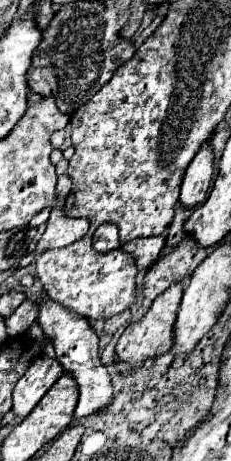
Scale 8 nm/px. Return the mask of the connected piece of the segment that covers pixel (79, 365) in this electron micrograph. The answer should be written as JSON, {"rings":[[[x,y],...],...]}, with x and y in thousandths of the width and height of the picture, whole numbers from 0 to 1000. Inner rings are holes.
{"rings":[[[199,646],[190,655],[165,659],[165,690],[156,690],[156,698],[190,716],[190,725],[234,738],[251,785],[338,829],[346,868],[338,868],[338,881],[329,881],[329,907],[450,894],[476,881],[476,872],[485,872],[494,842],[485,842],[485,829],[476,829],[476,811],[468,811],[459,794],[433,781],[424,729],[398,716],[390,698],[364,685],[338,685],[338,677],[268,668],[251,655],[234,655],[216,646]]]}

